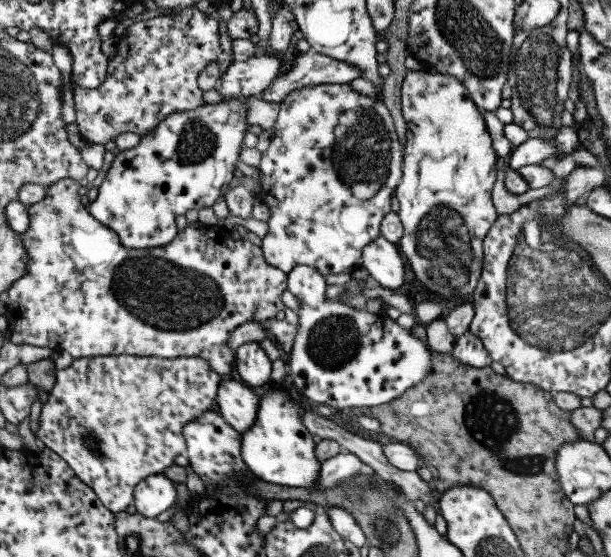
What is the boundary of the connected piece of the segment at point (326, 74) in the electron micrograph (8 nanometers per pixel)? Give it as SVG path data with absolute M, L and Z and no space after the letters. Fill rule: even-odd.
M297 52L292 67L284 73L277 74L260 95L262 102L280 104L286 94L303 86L317 84L344 84L359 77L359 68L353 64L313 52Z

